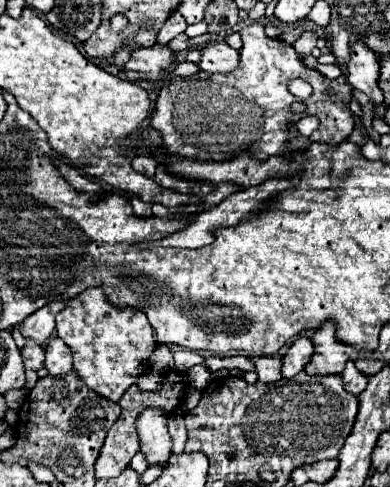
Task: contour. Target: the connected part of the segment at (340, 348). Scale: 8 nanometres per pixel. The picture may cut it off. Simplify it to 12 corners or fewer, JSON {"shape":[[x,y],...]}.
{"shape":[[333,322],[313,334],[315,354],[305,368],[319,376],[341,374],[369,350],[337,342]]}

